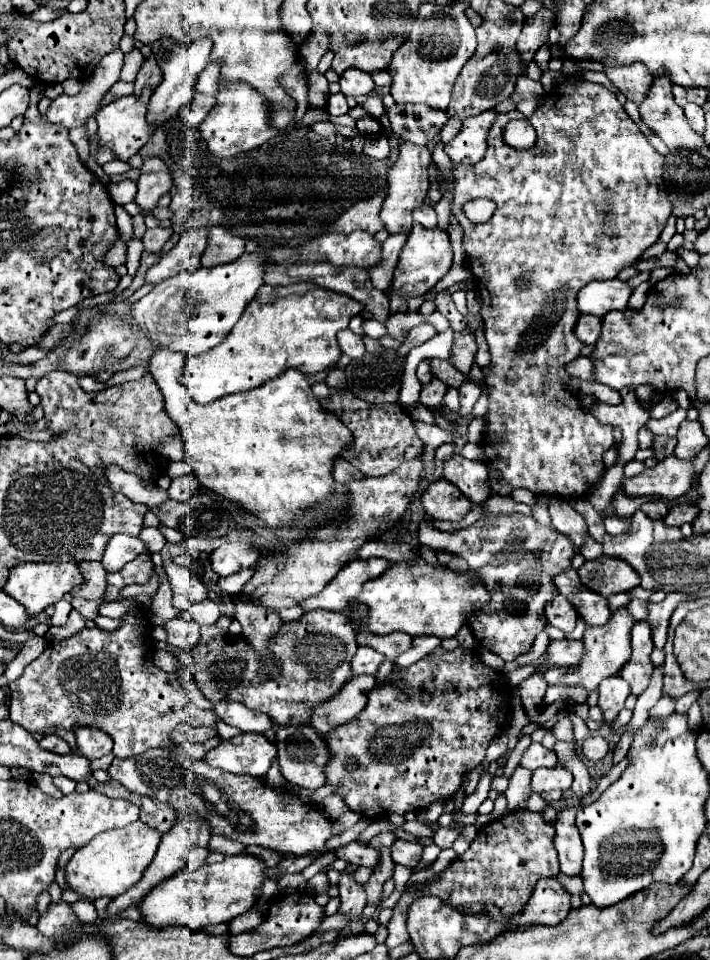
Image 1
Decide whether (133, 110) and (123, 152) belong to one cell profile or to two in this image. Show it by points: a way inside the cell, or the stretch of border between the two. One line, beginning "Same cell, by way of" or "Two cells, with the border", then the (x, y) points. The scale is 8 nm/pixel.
Same cell, by way of (123, 151)

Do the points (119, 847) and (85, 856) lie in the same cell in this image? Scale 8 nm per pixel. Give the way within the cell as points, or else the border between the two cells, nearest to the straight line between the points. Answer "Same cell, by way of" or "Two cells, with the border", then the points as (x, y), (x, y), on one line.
Same cell, by way of (105, 854)

